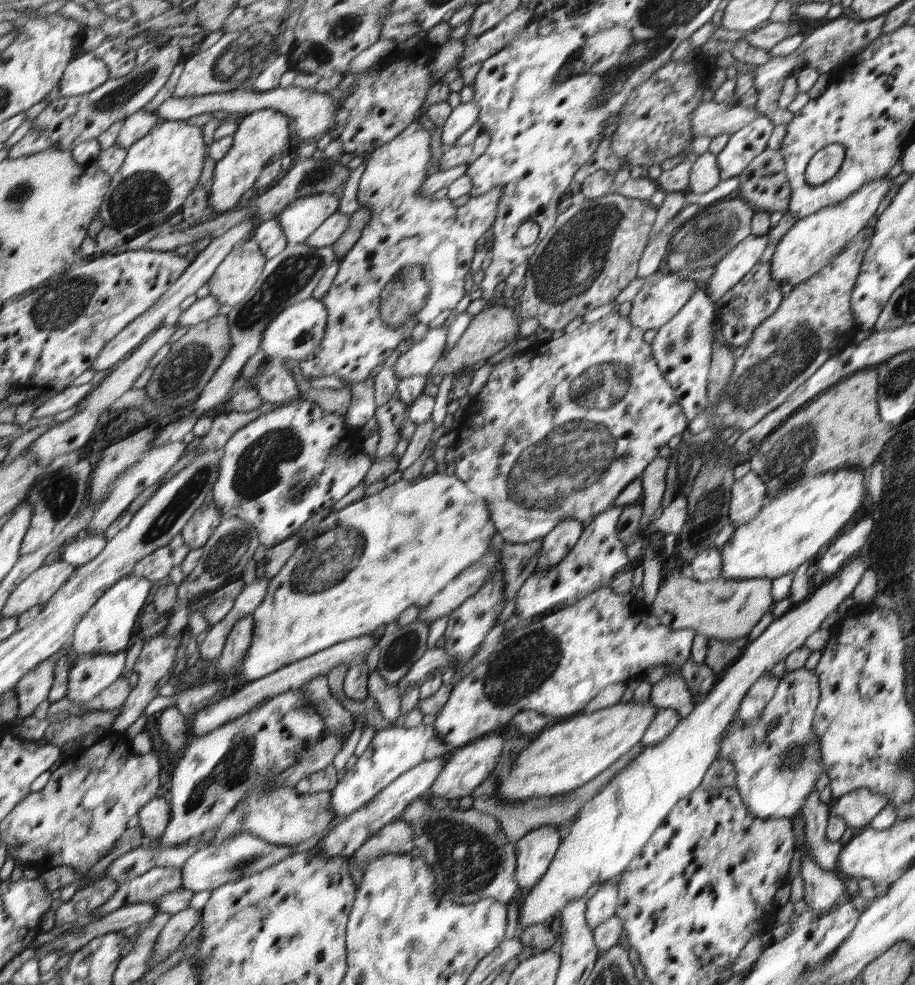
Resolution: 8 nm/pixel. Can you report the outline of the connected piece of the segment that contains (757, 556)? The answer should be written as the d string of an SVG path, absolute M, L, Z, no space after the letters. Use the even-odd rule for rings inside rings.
M845 468L813 477L804 477L778 496L770 498L770 502L766 503L752 520L735 526L731 539L719 549L722 561L720 578L724 580L762 577L774 579L780 578L783 574L795 572L804 560L818 554L818 548L831 544L830 540L835 540L836 534L840 536L840 530L848 524L848 520L854 518L864 498L866 498L864 476L862 476L862 470L858 472L857 468Z

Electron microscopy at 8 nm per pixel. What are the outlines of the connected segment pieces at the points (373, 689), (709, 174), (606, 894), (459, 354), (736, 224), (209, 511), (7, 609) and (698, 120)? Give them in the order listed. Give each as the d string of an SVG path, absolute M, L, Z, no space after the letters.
M377 670L367 678L367 691L369 696L378 702L380 716L389 721L404 716L401 714L401 697L397 695L395 685L387 683Z
M712 152L700 154L691 166L688 186L690 192L697 195L704 194L712 190L720 181L721 176L717 156Z
M603 882L598 892L587 899L587 907L585 912L585 921L591 929L600 926L616 913L618 907L618 885L611 882Z
M500 301L492 305L489 309L480 311L471 318L467 329L459 338L458 342L456 342L456 346L454 346L446 356L442 356L437 365L435 365L433 370L429 373L431 380L438 381L440 378L450 373L456 375L462 367L470 367L472 364L480 362L480 360L490 358L492 354L496 356L496 352L502 351L504 346L508 347L508 344L516 338L516 334L519 334L516 328L519 328L521 322L520 316L519 320L512 318L512 308L510 310L504 308L504 304Z
M743 198L705 207L701 213L687 220L673 235L667 248L665 268L672 271L682 269L697 270L715 266L726 253L744 237L751 234L751 220L755 210Z
M306 400L272 409L244 426L226 442L220 452L220 476L213 487L214 501L198 508L192 520L181 530L186 546L197 549L206 544L223 516L235 516L252 524L257 530L259 544L267 548L292 536L308 518L336 504L367 475L372 460L362 449L360 429L346 428L345 416L326 414L316 403Z
M61 559L33 572L10 595L3 610L5 618L21 617L34 606L46 605L67 584L78 567Z
M705 102L691 114L694 136L715 137L722 133L734 133L755 118L763 116L755 107L742 104L723 106L721 103Z

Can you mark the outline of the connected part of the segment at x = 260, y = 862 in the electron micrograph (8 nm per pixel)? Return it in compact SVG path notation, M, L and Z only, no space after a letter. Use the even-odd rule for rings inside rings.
M242 831L232 840L220 844L220 846L209 846L198 850L190 856L182 866L182 889L192 890L194 893L201 891L214 891L228 882L236 882L242 878L248 878L252 874L262 872L270 866L290 858L294 854L300 854L298 844L294 846L276 845L252 835L252 832Z

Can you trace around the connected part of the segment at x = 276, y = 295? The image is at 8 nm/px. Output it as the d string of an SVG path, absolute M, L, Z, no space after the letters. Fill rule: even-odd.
M304 243L287 245L287 247L274 258L267 259L261 275L258 277L250 292L238 304L232 305L228 312L229 330L231 334L230 353L226 355L225 362L210 379L209 385L204 389L200 398L192 404L190 414L181 416L176 421L164 426L153 440L153 448L184 439L184 436L193 430L196 422L205 412L214 408L226 394L236 388L236 378L242 366L260 350L260 341L265 326L287 306L312 297L318 281L321 279L326 267L334 263L337 258L332 251L332 246L316 248Z

